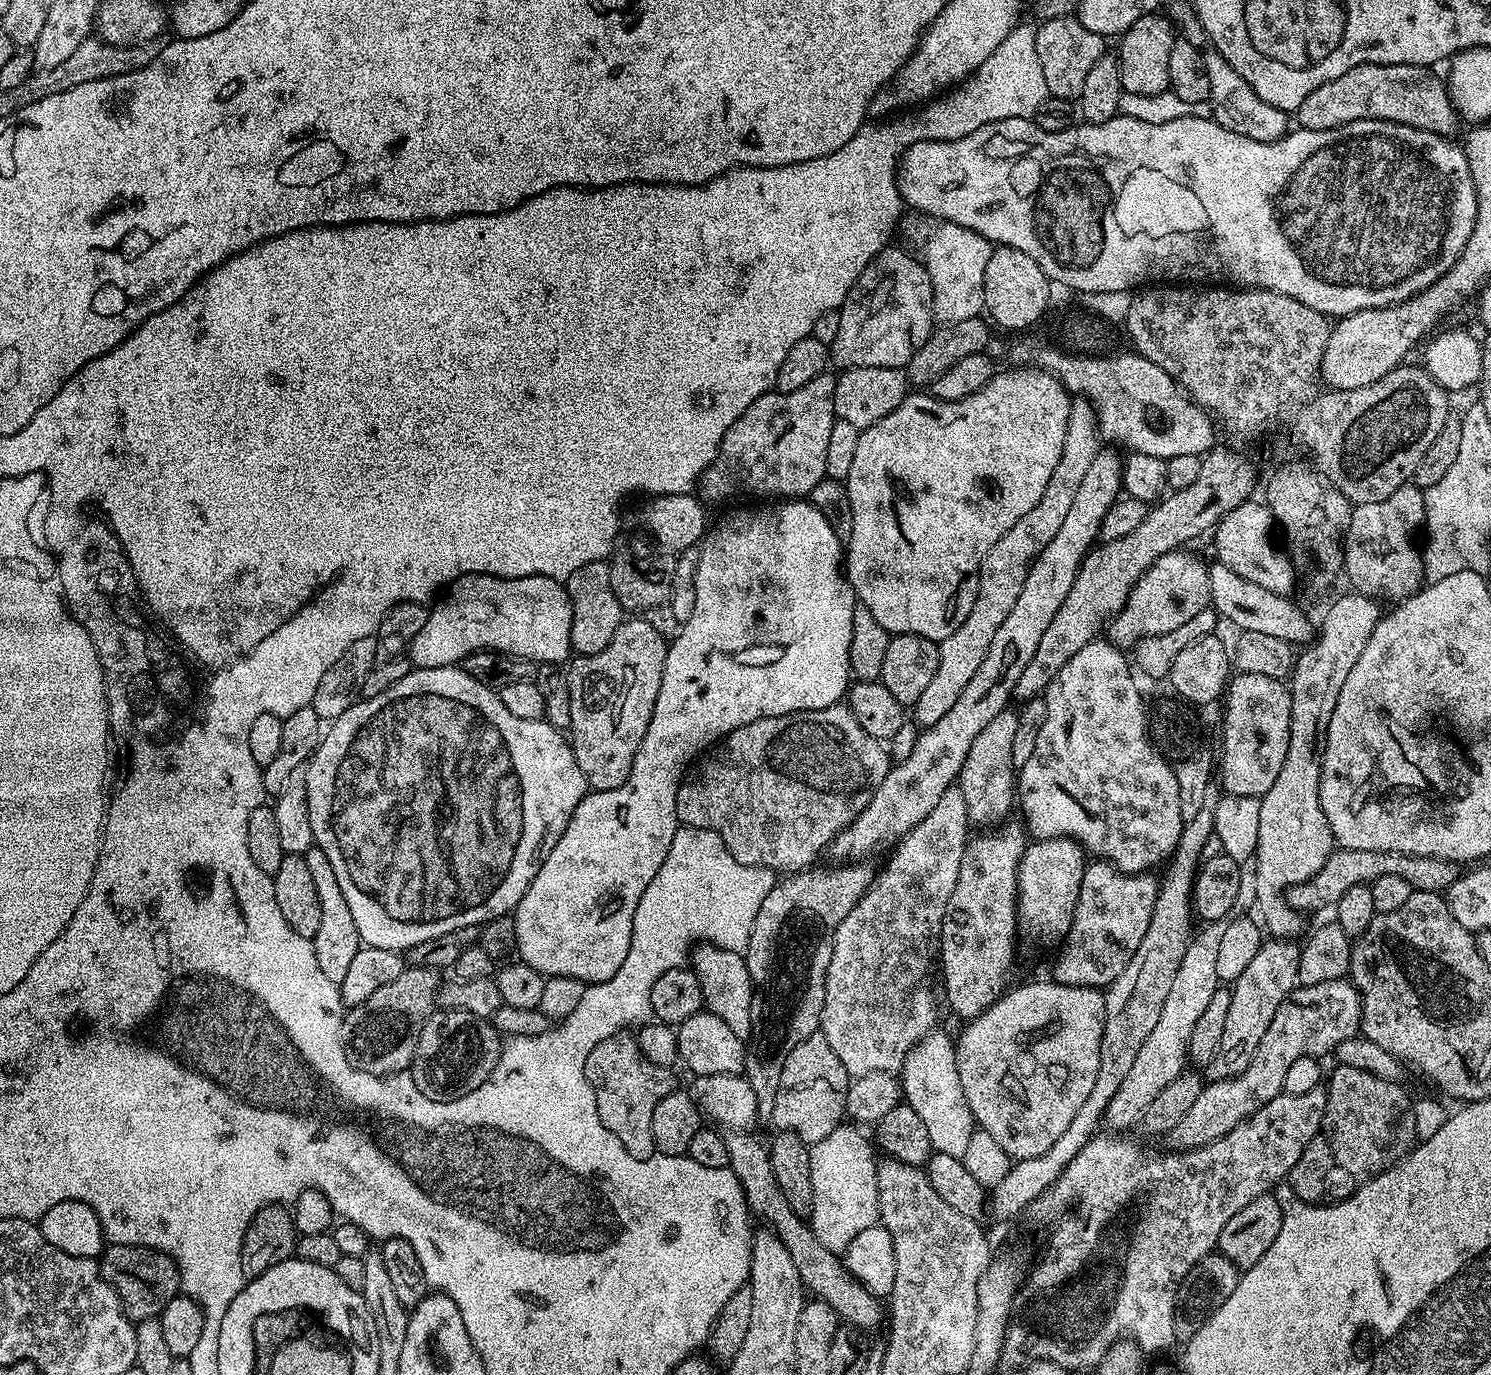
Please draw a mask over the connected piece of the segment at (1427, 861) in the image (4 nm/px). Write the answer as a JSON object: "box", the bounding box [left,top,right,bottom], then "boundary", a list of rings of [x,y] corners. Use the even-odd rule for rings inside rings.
{"box":[1286,848,1458,914],"boundary":[[[1340,848],[1333,851],[1330,858],[1326,858],[1326,866],[1322,866],[1322,870],[1318,874],[1314,874],[1314,878],[1310,878],[1306,882],[1288,889],[1286,899],[1288,905],[1296,909],[1301,914],[1309,914],[1308,912],[1316,912],[1319,908],[1331,909],[1342,898],[1342,894],[1346,894],[1352,886],[1359,884],[1371,885],[1378,878],[1383,876],[1397,876],[1398,878],[1406,878],[1406,882],[1410,882],[1413,890],[1418,892],[1439,892],[1443,893],[1451,884],[1456,881],[1458,875],[1457,865],[1450,860],[1439,860],[1433,856],[1402,856],[1398,852],[1375,852],[1374,850],[1350,850],[1349,848]]]}

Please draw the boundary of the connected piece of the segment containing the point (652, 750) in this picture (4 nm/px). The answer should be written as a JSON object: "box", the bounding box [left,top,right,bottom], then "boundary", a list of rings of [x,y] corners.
{"box":[514,498,858,986],"boundary":[[[788,498],[783,502],[764,502],[761,508],[740,508],[737,512],[728,512],[720,521],[713,523],[705,532],[703,540],[700,541],[698,547],[700,549],[700,557],[698,558],[698,574],[696,575],[696,597],[694,598],[694,610],[690,614],[690,618],[683,621],[680,626],[680,632],[674,637],[671,637],[668,653],[666,654],[666,666],[662,670],[662,686],[658,690],[658,702],[654,702],[654,714],[650,718],[650,726],[646,726],[646,734],[642,738],[642,746],[638,746],[638,754],[634,758],[634,766],[630,770],[630,774],[626,778],[626,782],[622,782],[622,786],[618,786],[614,790],[602,790],[601,792],[589,791],[587,794],[580,797],[576,801],[576,808],[572,812],[570,822],[566,826],[566,830],[558,838],[558,842],[548,852],[547,858],[540,864],[538,874],[534,874],[534,882],[530,882],[530,886],[526,890],[526,894],[522,894],[522,898],[518,902],[514,913],[514,934],[516,935],[516,952],[519,959],[523,963],[529,964],[534,970],[538,970],[540,975],[547,978],[550,976],[565,976],[566,978],[578,978],[585,986],[589,984],[600,984],[603,980],[608,980],[614,974],[618,974],[618,966],[622,966],[622,962],[626,962],[626,950],[630,950],[630,938],[632,937],[632,927],[634,926],[634,910],[638,910],[638,902],[642,898],[642,894],[646,890],[646,886],[650,886],[650,882],[654,878],[654,874],[658,874],[658,870],[662,866],[662,862],[666,862],[666,854],[670,854],[670,842],[674,842],[674,834],[678,827],[676,819],[676,803],[678,802],[678,790],[680,782],[684,779],[690,765],[701,754],[708,751],[709,748],[720,743],[725,736],[728,736],[734,730],[738,730],[742,726],[746,726],[755,720],[762,718],[770,718],[771,716],[785,716],[791,712],[809,712],[810,710],[822,710],[831,704],[839,704],[845,699],[846,693],[850,687],[850,634],[854,630],[854,610],[858,607],[856,592],[852,588],[852,584],[848,581],[845,569],[842,567],[842,542],[834,534],[834,530],[830,530],[830,522],[826,522],[826,518],[822,518],[822,514],[818,514],[818,510],[812,503],[804,498]]]}

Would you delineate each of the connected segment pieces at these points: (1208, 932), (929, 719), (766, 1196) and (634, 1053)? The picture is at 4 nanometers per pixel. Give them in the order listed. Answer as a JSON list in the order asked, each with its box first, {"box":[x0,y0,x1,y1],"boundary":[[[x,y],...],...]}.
[{"box":[1103,919,1229,1134],"boundary":[[[1229,919],[1209,921],[1199,933],[1191,937],[1185,956],[1162,1006],[1156,1027],[1142,1044],[1126,1079],[1104,1113],[1103,1121],[1109,1131],[1122,1134],[1143,1121],[1148,1106],[1188,1064],[1189,1044],[1198,1018],[1205,1013],[1211,998],[1220,987],[1217,978],[1219,946],[1226,934]]]},{"box":[914,398,1102,726],"boundary":[[[1083,398],[1073,399],[1070,406],[1070,422],[1066,426],[1066,442],[1062,446],[1062,458],[1058,458],[1058,466],[1054,466],[1054,474],[1050,474],[1050,482],[1046,482],[1046,490],[1042,490],[1042,498],[1034,506],[1034,510],[1022,514],[1010,530],[994,542],[994,546],[984,556],[980,567],[978,594],[974,598],[974,606],[970,614],[966,614],[966,622],[950,634],[950,638],[939,641],[940,665],[934,670],[934,678],[918,698],[914,706],[915,723],[927,726],[938,722],[938,718],[946,715],[946,710],[958,702],[962,690],[966,690],[966,682],[974,678],[978,666],[982,666],[982,658],[986,658],[986,650],[990,650],[990,642],[994,642],[994,634],[998,634],[998,626],[1006,619],[1006,614],[1014,610],[1014,602],[1018,602],[1018,594],[1022,594],[1022,586],[1026,582],[1026,574],[1030,566],[1046,550],[1050,538],[1058,534],[1062,521],[1074,506],[1074,497],[1078,495],[1078,486],[1082,486],[1082,477],[1090,470],[1090,462],[1102,450],[1100,426],[1096,422],[1096,411],[1092,403]]]},{"box":[723,1131,886,1330],"boundary":[[[751,1131],[723,1133],[728,1154],[728,1167],[738,1178],[738,1182],[744,1191],[744,1197],[748,1203],[749,1213],[760,1220],[765,1220],[767,1227],[778,1238],[782,1238],[782,1244],[790,1250],[790,1258],[798,1270],[798,1278],[805,1289],[813,1297],[825,1300],[835,1310],[837,1317],[845,1325],[853,1326],[861,1330],[876,1328],[880,1323],[885,1323],[886,1308],[882,1305],[881,1297],[875,1296],[865,1284],[856,1280],[845,1268],[845,1261],[835,1252],[831,1252],[826,1246],[822,1246],[819,1236],[812,1231],[809,1221],[803,1215],[792,1212],[790,1203],[786,1202],[778,1181],[774,1176],[771,1165],[769,1145],[752,1136]]]},{"box":[584,1034,674,1162],"boundary":[[[617,1034],[598,1042],[598,1046],[594,1046],[594,1050],[589,1051],[590,1058],[586,1058],[584,1069],[588,1079],[587,1084],[592,1088],[594,1107],[598,1110],[598,1118],[602,1126],[606,1126],[606,1130],[610,1130],[610,1134],[614,1134],[614,1138],[622,1142],[627,1155],[638,1158],[641,1162],[647,1162],[656,1152],[654,1134],[650,1130],[650,1118],[654,1118],[654,1106],[658,1106],[658,1102],[662,1102],[662,1098],[666,1098],[666,1094],[674,1090],[674,1084],[672,1084],[674,1072],[670,1068],[654,1066],[654,1062],[644,1057],[642,1050],[636,1045],[635,1035],[624,1035],[628,1034]]]}]

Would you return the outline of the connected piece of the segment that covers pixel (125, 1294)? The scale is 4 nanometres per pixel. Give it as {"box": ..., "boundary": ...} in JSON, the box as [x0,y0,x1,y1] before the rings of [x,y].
{"box":[98,1243,180,1320],"boundary":[[[109,1243],[98,1257],[100,1273],[116,1291],[116,1296],[129,1320],[159,1317],[160,1312],[180,1292],[180,1269],[164,1252],[139,1248],[136,1244]]]}

